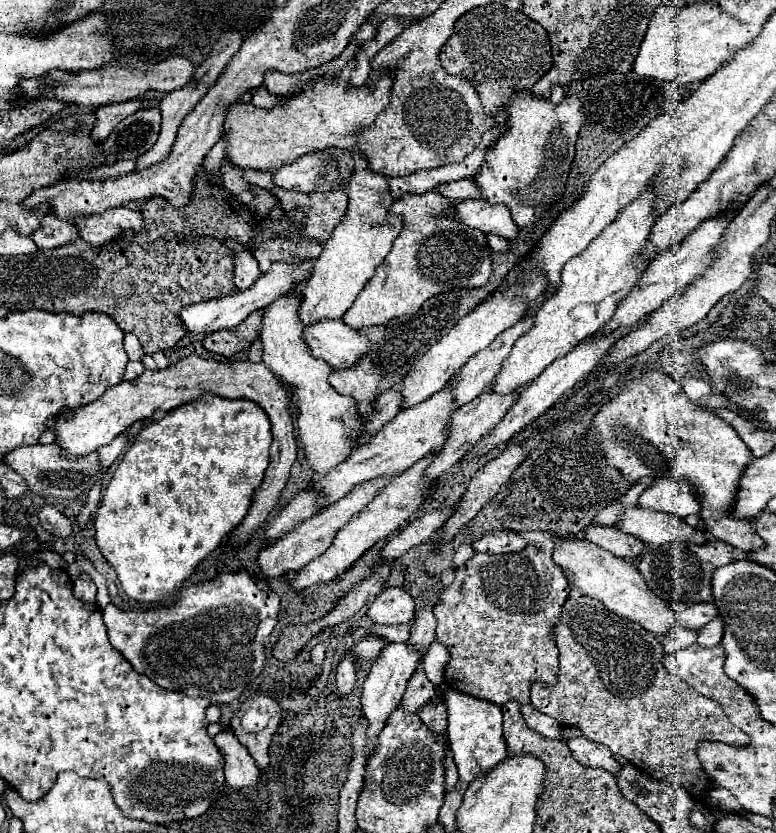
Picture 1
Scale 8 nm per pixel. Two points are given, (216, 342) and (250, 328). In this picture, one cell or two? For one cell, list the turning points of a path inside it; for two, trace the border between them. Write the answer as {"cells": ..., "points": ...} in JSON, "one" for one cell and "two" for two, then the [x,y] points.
{"cells":"one","points":[[231,347]]}

